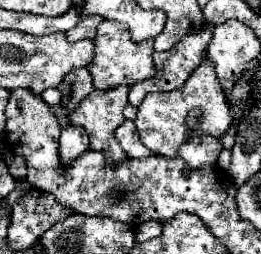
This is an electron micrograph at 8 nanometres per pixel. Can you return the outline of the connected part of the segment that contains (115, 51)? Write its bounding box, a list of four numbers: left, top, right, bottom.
[89,21,155,89]

